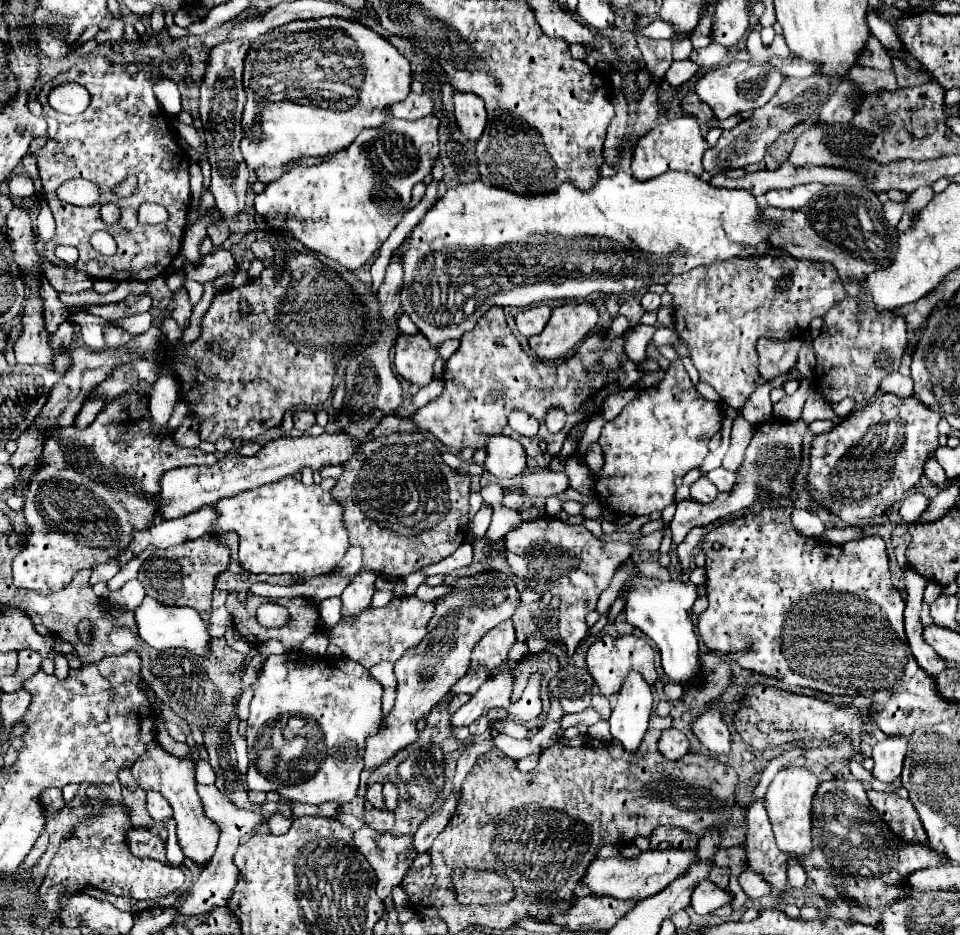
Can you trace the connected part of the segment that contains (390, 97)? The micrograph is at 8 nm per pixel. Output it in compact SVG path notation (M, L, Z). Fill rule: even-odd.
M344 18L314 20L314 30L332 30L332 58L316 52L312 60L308 58L302 64L292 64L292 72L286 70L288 64L244 66L244 90L248 96L244 106L244 124L254 124L260 116L260 134L248 134L240 142L240 150L250 170L256 170L258 166L282 166L290 160L298 160L304 156L328 156L340 152L348 148L348 144L352 144L360 130L380 126L388 118L386 108L404 100L410 94L410 62L382 36L356 20Z

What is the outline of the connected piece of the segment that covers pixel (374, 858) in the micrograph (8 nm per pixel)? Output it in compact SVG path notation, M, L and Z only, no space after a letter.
M368 826L354 832L354 846L360 854L368 856L368 862L378 876L376 892L380 900L386 900L392 894L410 870L412 860L418 856L412 836L380 834Z

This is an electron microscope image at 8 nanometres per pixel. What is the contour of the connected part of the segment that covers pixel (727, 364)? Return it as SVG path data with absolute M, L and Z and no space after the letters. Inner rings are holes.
M786 252L784 258L768 254L758 260L732 258L726 262L716 262L712 266L698 266L690 272L674 276L666 288L674 296L676 332L690 348L690 360L700 374L700 382L710 384L720 396L724 396L724 402L732 408L742 408L748 394L756 390L756 380L760 376L756 360L758 338L794 338L806 330L812 318L824 316L834 304L844 298L842 280L836 268L832 268L832 264L796 260Z

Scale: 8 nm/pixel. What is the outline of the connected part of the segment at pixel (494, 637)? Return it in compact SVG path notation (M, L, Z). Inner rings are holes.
M506 620L482 636L482 640L472 650L470 664L496 670L504 662L508 662L508 650L512 648L514 642L516 642L516 634L512 620Z

